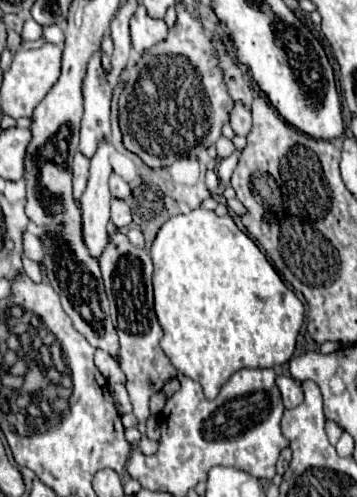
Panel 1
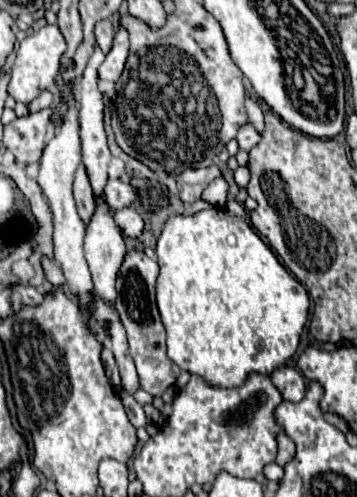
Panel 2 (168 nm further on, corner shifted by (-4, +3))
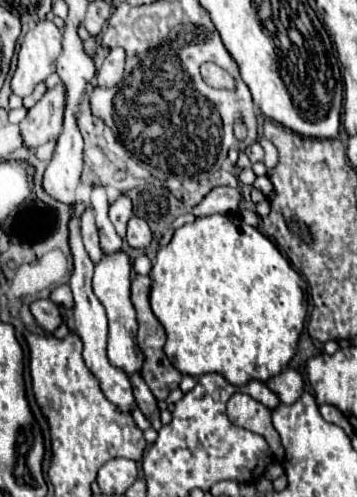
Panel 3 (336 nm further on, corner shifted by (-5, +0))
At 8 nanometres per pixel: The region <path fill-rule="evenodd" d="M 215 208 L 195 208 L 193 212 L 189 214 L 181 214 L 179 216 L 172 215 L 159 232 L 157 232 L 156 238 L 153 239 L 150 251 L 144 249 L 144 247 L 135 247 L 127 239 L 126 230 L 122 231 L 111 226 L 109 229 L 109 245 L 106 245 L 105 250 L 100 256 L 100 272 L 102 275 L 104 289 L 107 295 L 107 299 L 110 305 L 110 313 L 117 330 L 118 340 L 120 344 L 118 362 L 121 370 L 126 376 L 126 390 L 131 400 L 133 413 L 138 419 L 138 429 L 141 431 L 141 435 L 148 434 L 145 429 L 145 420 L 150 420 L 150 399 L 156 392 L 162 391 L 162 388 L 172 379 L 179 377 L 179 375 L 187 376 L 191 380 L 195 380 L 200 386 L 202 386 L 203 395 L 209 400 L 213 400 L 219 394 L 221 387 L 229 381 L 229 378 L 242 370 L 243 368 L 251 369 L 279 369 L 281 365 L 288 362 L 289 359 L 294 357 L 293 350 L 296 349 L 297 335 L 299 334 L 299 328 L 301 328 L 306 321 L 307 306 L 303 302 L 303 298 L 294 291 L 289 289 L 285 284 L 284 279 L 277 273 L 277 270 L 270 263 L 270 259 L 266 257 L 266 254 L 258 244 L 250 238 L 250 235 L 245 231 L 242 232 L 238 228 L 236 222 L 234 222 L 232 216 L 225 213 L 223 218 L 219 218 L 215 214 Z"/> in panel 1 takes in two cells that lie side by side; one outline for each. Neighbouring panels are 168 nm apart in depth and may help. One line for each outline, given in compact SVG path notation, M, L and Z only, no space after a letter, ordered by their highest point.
M195 208L189 214L181 214L179 216L172 215L159 232L156 238L153 239L152 246L150 246L150 256L154 266L152 274L152 286L154 289L154 309L158 318L164 336L160 340L161 348L170 360L171 364L176 368L179 375L187 376L191 380L195 380L202 386L203 395L209 400L213 400L219 394L221 387L229 381L229 378L242 370L243 368L251 369L279 369L281 365L288 362L289 359L294 357L293 350L296 349L297 335L299 328L301 328L306 321L307 306L303 302L303 298L294 291L289 289L285 284L284 279L277 273L277 270L270 263L270 259L258 244L250 238L250 235L245 231L242 232L234 222L232 216L225 213L223 218L219 218L215 214L215 208Z
M111 226L109 245L106 245L98 264L120 344L118 364L127 379L126 390L131 400L132 412L138 419L137 427L141 435L146 435L148 431L145 429L145 420L150 420L149 398L162 391L167 382L179 377L178 371L167 359L160 345L164 333L154 309L152 258L150 251L144 247L135 247L129 242L126 230Z

